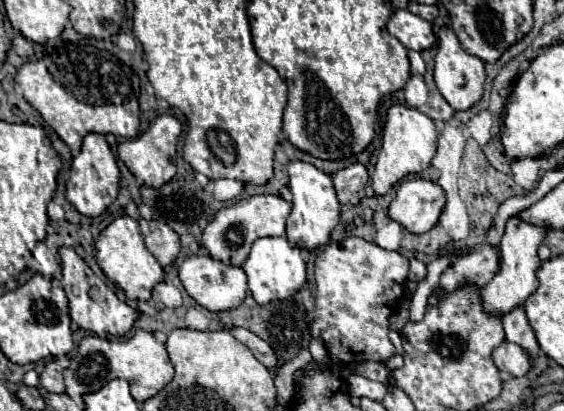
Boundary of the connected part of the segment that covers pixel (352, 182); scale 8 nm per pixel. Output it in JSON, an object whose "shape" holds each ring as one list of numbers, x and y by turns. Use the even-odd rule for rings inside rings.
{"shape":[[354,162,354,164,334,172,332,180,334,180,334,188,336,188,340,202,358,204,366,196,364,184,368,182,368,172,366,172,364,164,360,164,360,162]]}

